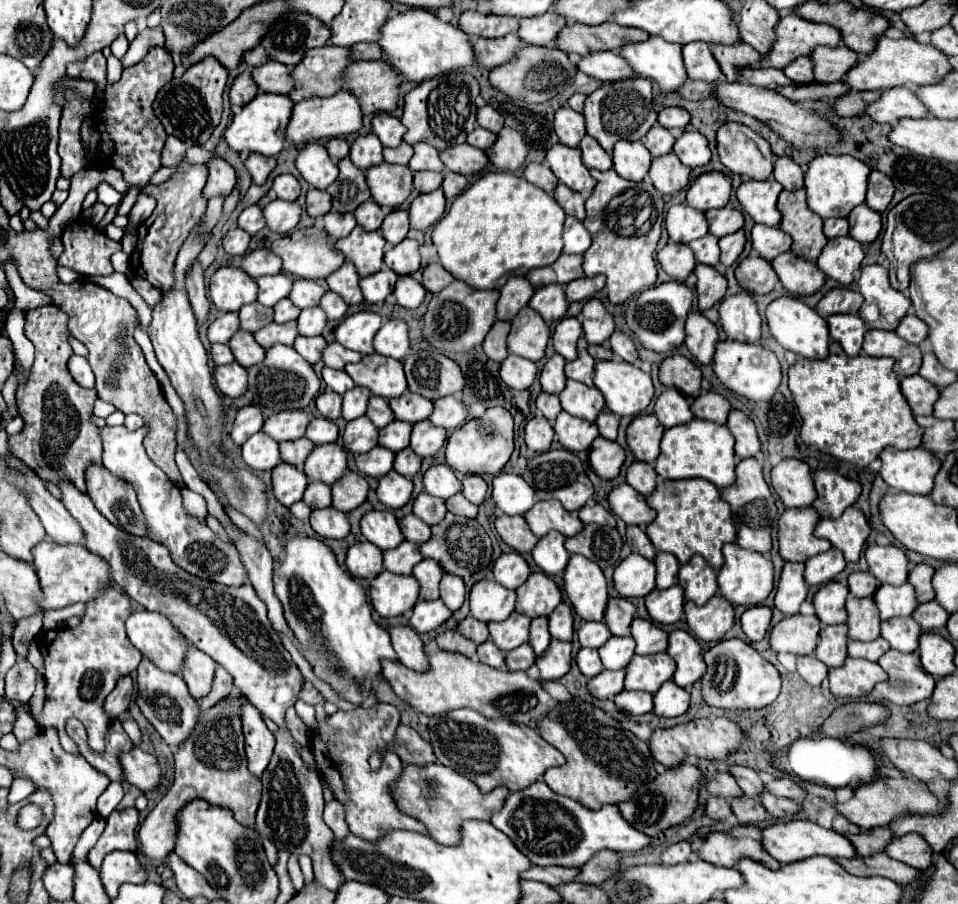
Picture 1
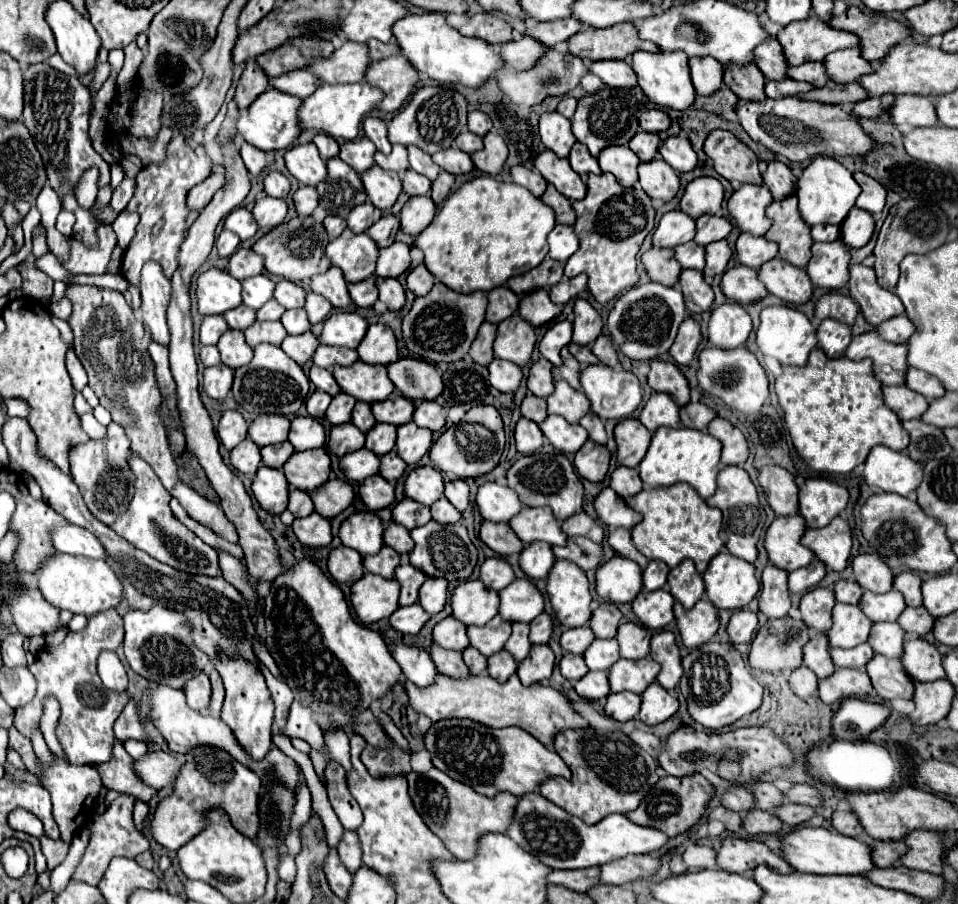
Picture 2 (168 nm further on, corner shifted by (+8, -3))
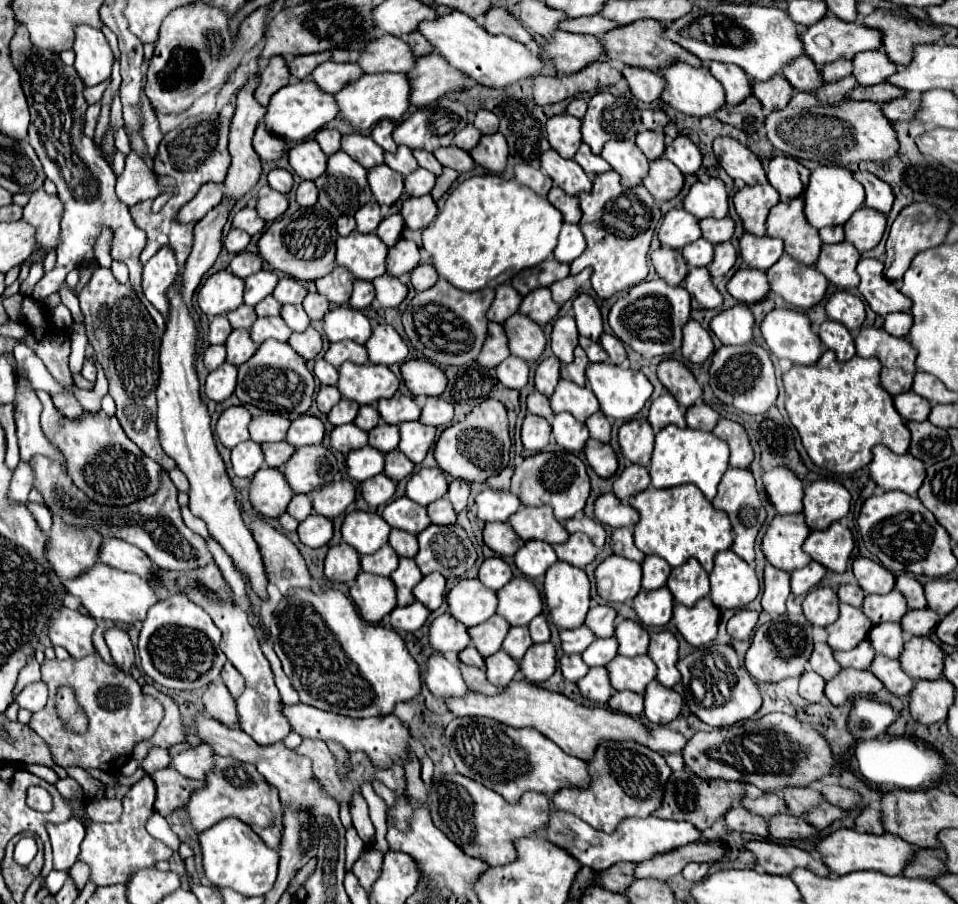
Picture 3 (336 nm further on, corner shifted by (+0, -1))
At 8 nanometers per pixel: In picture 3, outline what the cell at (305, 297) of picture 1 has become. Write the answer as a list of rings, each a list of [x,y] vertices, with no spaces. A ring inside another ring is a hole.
[[[281,278],[273,290],[273,298],[279,304],[301,304],[305,294],[307,294],[307,288],[293,278]]]

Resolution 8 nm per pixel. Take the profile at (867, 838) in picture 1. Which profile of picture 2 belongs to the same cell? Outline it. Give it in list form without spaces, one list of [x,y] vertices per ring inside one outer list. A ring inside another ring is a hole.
[[[875,840],[875,842],[871,842],[871,860],[877,868],[887,868],[887,866],[893,866],[895,862],[899,862],[899,858],[905,850],[907,848],[905,848],[903,840],[891,840],[891,842]]]

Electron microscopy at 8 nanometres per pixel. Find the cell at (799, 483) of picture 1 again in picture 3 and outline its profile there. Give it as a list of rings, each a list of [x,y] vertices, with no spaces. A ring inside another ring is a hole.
[[[773,468],[763,474],[763,486],[777,514],[799,514],[803,510],[803,482],[789,468]]]

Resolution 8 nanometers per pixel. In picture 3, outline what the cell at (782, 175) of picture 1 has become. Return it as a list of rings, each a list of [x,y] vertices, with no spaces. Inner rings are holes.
[[[775,156],[767,168],[769,184],[779,192],[781,202],[791,202],[803,194],[803,184],[799,180],[799,162],[789,156]]]

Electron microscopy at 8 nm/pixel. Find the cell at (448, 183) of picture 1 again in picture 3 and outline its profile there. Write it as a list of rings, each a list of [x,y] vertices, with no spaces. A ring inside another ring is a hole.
[[[443,168],[443,174],[437,178],[435,188],[431,190],[431,196],[433,196],[435,200],[439,200],[439,198],[449,190],[449,186],[455,182],[455,178],[457,178],[457,172],[455,172],[455,170],[451,170],[451,168]]]

